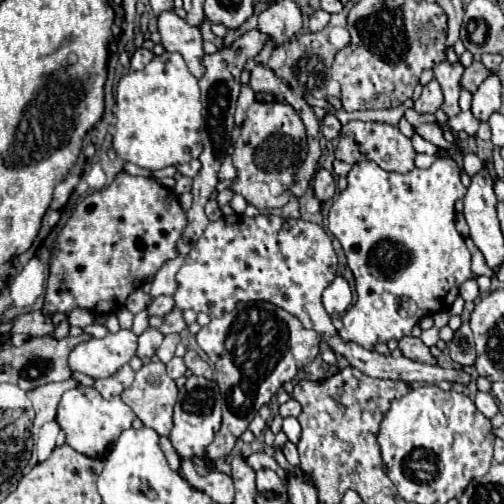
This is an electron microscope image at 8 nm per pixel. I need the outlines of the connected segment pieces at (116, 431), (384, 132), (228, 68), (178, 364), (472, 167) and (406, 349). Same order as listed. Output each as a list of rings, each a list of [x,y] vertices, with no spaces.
[[[78,386],[62,394],[56,420],[60,428],[66,432],[66,442],[84,456],[106,456],[110,452],[110,442],[116,440],[126,428],[130,428],[136,414],[128,410],[120,396],[106,400],[100,396],[98,390]]]
[[[352,120],[352,122],[344,124],[342,130],[340,130],[336,158],[342,160],[342,162],[348,162],[348,164],[362,162],[362,160],[372,160],[384,170],[404,174],[404,172],[410,172],[414,168],[416,150],[412,146],[410,138],[406,138],[398,130],[398,126],[384,124],[384,122],[358,122],[358,120]]]
[[[258,28],[254,30],[248,30],[244,32],[240,38],[236,38],[236,42],[232,46],[222,46],[218,52],[214,54],[206,54],[202,58],[202,66],[204,66],[204,76],[200,78],[200,90],[202,90],[202,98],[204,98],[204,134],[202,134],[202,144],[204,144],[204,150],[200,154],[200,162],[202,162],[202,168],[200,172],[194,176],[194,186],[192,186],[192,196],[194,196],[194,204],[192,208],[188,210],[188,226],[178,242],[178,256],[168,260],[154,276],[154,282],[152,282],[152,288],[150,288],[150,298],[156,298],[156,296],[162,296],[162,294],[168,294],[172,296],[176,292],[176,272],[178,268],[182,266],[188,250],[198,242],[200,234],[204,232],[204,228],[208,226],[208,218],[204,214],[204,206],[206,202],[210,200],[216,184],[218,184],[218,170],[220,170],[220,164],[224,160],[224,156],[228,156],[228,148],[230,148],[230,142],[232,142],[232,128],[234,128],[234,108],[236,108],[236,98],[240,94],[240,74],[246,66],[246,62],[250,58],[256,58],[256,54],[264,48],[268,40],[268,34],[260,32]]]
[[[174,356],[168,364],[166,364],[166,368],[168,368],[168,374],[170,374],[170,378],[180,378],[180,376],[184,376],[184,372],[186,372],[186,364],[184,364],[184,360],[182,358],[178,358],[178,356]]]
[[[464,154],[464,172],[468,176],[474,176],[482,166],[484,166],[484,162],[476,154]]]
[[[406,336],[400,340],[400,350],[406,358],[414,360],[414,362],[422,362],[422,364],[436,364],[436,358],[430,354],[430,348],[414,336]]]

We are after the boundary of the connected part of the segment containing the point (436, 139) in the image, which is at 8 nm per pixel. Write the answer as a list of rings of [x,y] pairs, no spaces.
[[[434,120],[434,122],[428,122],[428,124],[422,124],[422,126],[418,126],[416,128],[416,132],[424,138],[424,140],[428,140],[428,142],[432,142],[432,144],[436,144],[438,148],[444,148],[444,150],[448,150],[450,148],[450,144],[444,140],[444,132],[442,132],[442,128],[440,128],[440,124]]]

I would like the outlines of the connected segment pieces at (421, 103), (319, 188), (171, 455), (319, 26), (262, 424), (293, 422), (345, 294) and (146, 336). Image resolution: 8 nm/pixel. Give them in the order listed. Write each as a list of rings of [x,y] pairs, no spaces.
[[[432,78],[432,82],[428,82],[428,84],[424,86],[424,92],[422,92],[422,96],[416,100],[414,108],[416,108],[418,112],[430,112],[430,114],[434,114],[434,112],[442,106],[442,100],[444,100],[442,88],[440,88],[440,84],[436,82],[436,78]]]
[[[318,168],[316,176],[314,176],[314,194],[326,202],[330,200],[334,194],[336,194],[336,182],[334,182],[334,176],[330,170],[326,168]]]
[[[160,438],[160,446],[162,446],[162,450],[164,450],[166,458],[168,458],[168,466],[170,466],[174,472],[178,472],[178,470],[180,470],[180,456],[172,450],[172,446],[170,446],[170,442],[168,442],[166,438]]]
[[[316,10],[312,16],[310,16],[310,32],[320,32],[328,26],[330,22],[330,14],[324,12],[324,10]]]
[[[262,408],[262,412],[258,412],[256,414],[256,418],[250,422],[250,430],[254,432],[254,436],[260,436],[262,432],[264,432],[264,428],[266,428],[266,420],[268,420],[268,416],[270,416],[270,410],[266,412],[268,408]]]
[[[292,416],[284,418],[284,424],[282,424],[282,430],[286,432],[288,440],[292,440],[294,444],[298,442],[298,438],[300,438],[300,424],[298,424],[298,420],[296,420],[296,418],[292,418]]]
[[[336,276],[334,282],[322,294],[322,304],[324,304],[326,312],[332,316],[338,316],[340,312],[346,312],[350,302],[352,302],[350,284],[346,282],[346,278]]]
[[[148,328],[144,334],[140,334],[138,338],[138,356],[140,358],[152,358],[158,350],[158,346],[162,344],[164,334],[158,328]]]

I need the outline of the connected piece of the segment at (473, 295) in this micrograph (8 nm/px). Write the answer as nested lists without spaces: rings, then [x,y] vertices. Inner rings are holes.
[[[474,278],[466,280],[466,282],[460,286],[460,296],[462,296],[466,302],[476,300],[476,298],[480,296],[480,290],[478,290],[478,284],[476,284],[476,280],[474,280]]]

